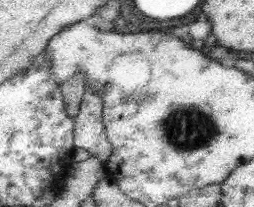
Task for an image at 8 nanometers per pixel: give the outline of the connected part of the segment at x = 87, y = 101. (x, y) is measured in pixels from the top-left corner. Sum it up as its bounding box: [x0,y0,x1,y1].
[75,91,114,162]

